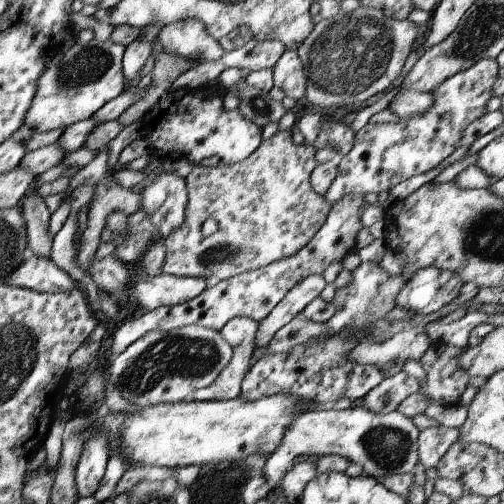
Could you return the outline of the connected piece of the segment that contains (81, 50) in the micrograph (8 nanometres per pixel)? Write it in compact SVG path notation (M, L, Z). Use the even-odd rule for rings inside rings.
M91 40L87 44L75 42L61 56L61 62L47 66L41 78L37 78L37 90L33 94L29 112L23 116L23 124L35 132L49 132L55 128L69 128L77 122L89 120L103 104L117 98L123 92L123 54L125 46L113 44L111 40Z

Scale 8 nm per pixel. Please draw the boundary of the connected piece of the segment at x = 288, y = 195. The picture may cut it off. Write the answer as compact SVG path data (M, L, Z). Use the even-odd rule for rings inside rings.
M291 130L275 132L269 140L263 140L259 148L239 164L231 166L219 164L215 168L195 166L185 176L185 190L187 190L185 224L171 236L167 236L167 240L161 240L161 244L165 246L165 264L161 268L163 274L221 282L251 270L265 268L273 262L287 260L313 238L313 234L323 226L331 210L331 204L323 196L319 196L309 182L311 172L317 168L313 160L315 148L293 144L291 136L293 136ZM205 220L213 220L217 224L217 230L211 232L209 236L201 234L201 226Z

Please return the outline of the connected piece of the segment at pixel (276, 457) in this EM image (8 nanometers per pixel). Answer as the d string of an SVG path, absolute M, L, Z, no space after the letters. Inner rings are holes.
M317 408L313 412L303 412L289 424L285 430L277 450L267 458L263 466L263 476L267 486L273 490L283 482L287 474L287 466L297 456L341 456L351 462L359 462L363 466L363 474L373 476L389 476L389 474L407 474L413 472L413 466L419 462L419 430L411 424L401 410L391 414L373 414L365 408L347 408L347 410L331 410Z

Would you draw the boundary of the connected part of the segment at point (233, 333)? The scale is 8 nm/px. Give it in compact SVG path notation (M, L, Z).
M231 318L229 322L225 322L225 326L219 332L231 344L233 356L207 388L187 394L185 402L223 402L239 398L241 380L251 368L249 358L255 350L253 342L257 326L259 324L251 318Z

